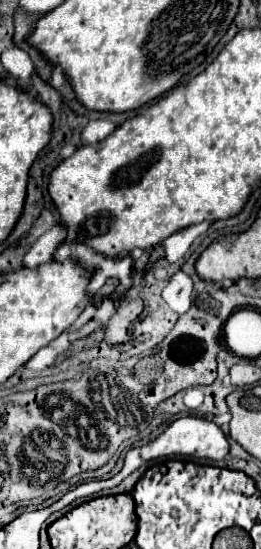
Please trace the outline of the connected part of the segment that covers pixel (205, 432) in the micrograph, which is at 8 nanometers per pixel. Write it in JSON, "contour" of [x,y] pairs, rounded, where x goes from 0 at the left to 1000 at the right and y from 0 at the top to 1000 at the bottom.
{"contour":[[[690,760],[674,763],[613,796],[598,796],[590,803],[575,803],[567,811],[544,811],[544,814],[521,814],[521,818],[498,818],[483,825],[483,843],[475,843],[475,854],[444,865],[444,880],[452,883],[467,872],[483,872],[490,865],[506,865],[544,843],[559,840],[582,840],[582,836],[605,836],[605,832],[644,832],[644,829],[736,829],[736,832],[759,832],[759,836],[812,836],[812,840],[851,840],[866,829],[881,825],[881,807],[858,792],[858,785],[805,763],[774,763],[774,760]]]}

